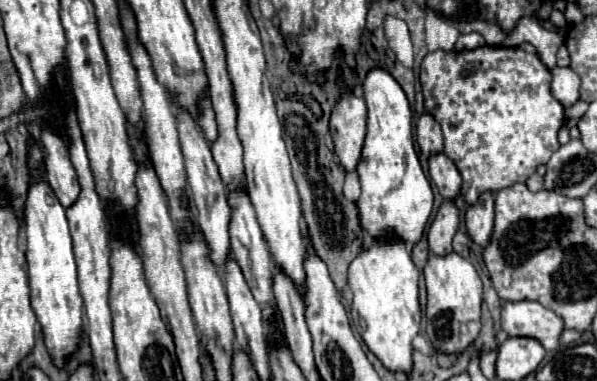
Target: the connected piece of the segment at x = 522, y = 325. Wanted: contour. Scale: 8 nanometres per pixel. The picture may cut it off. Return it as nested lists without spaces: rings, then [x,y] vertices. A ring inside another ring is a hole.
[[[503,302],[501,328],[511,338],[537,338],[545,350],[559,348],[563,320],[539,302]]]

